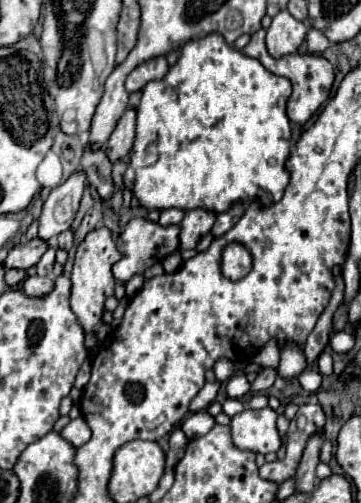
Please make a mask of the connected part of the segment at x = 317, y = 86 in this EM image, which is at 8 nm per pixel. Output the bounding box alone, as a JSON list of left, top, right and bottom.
[242,29,334,123]

